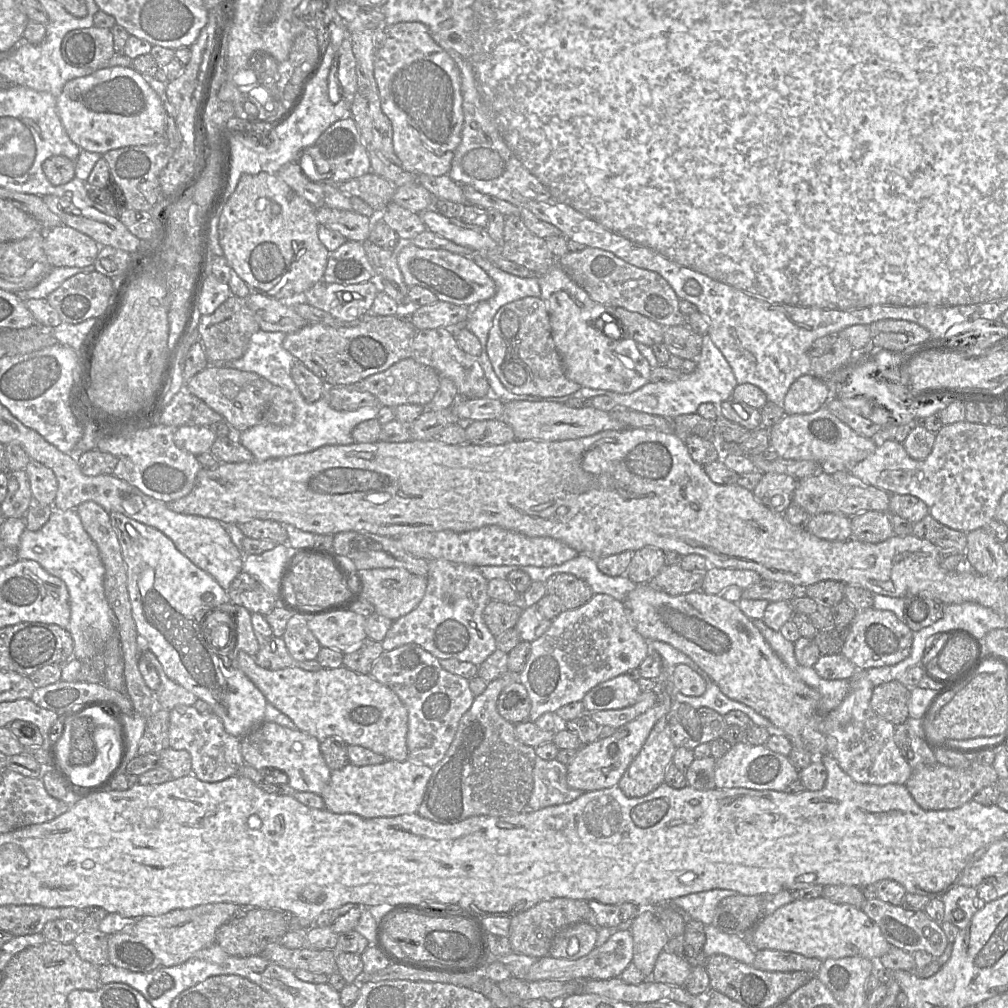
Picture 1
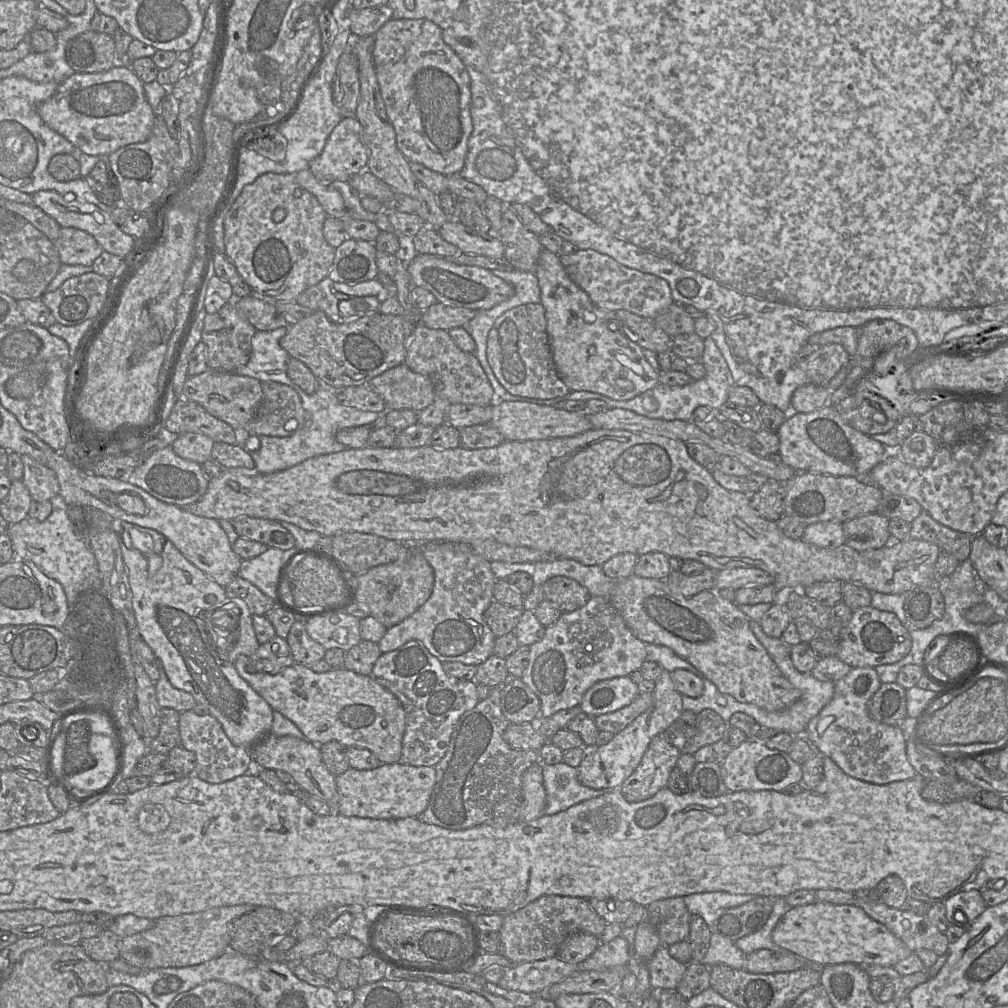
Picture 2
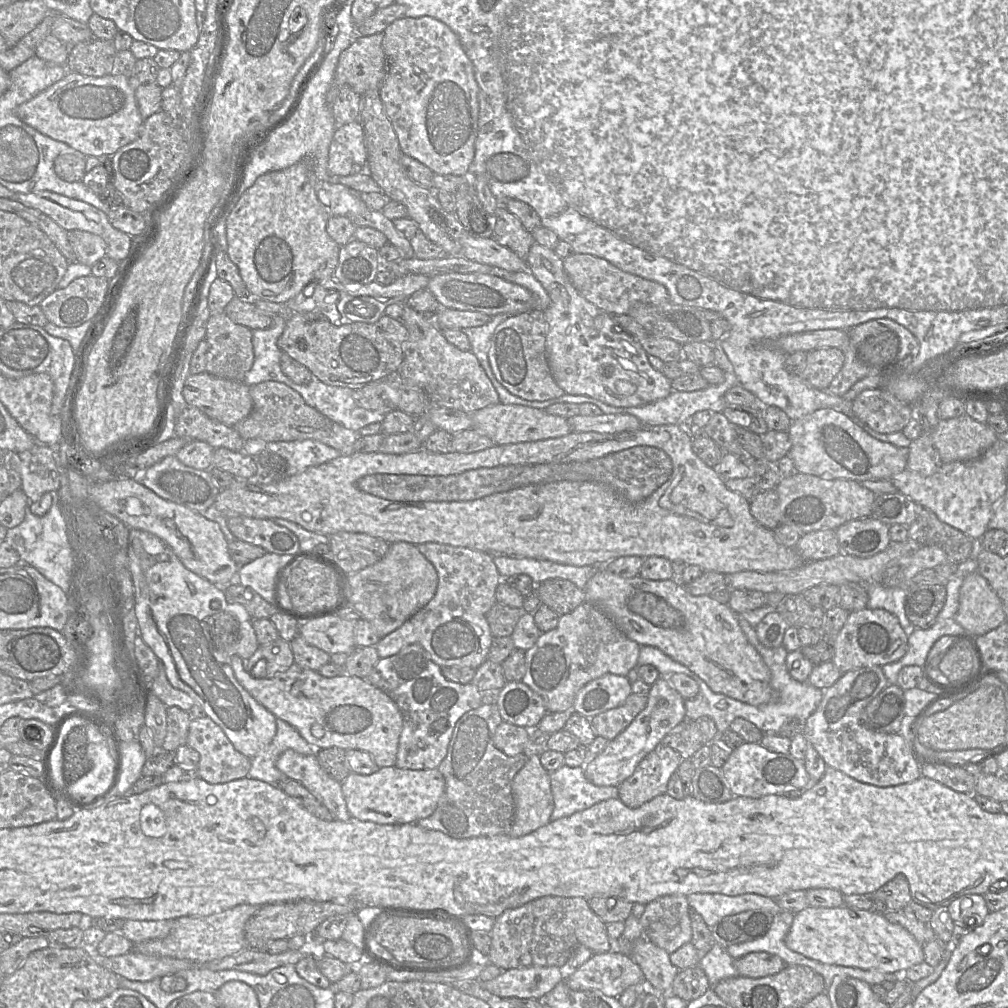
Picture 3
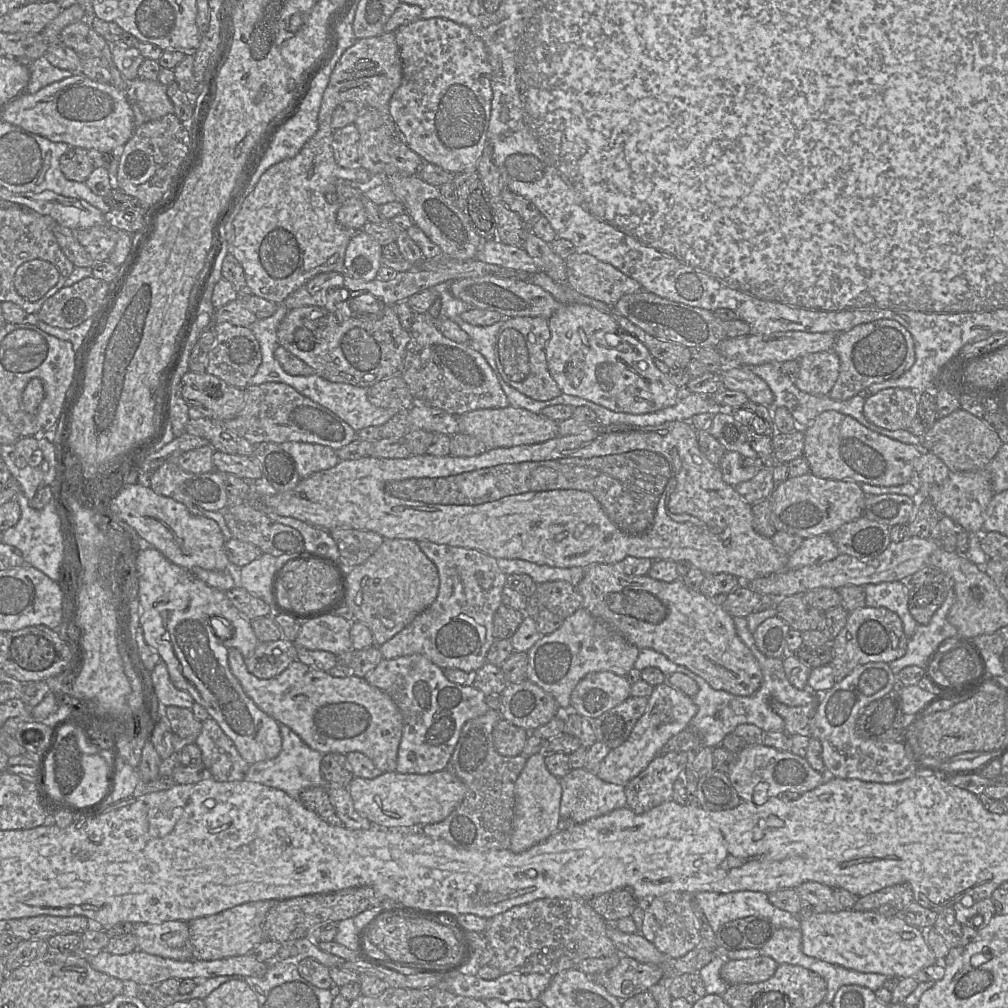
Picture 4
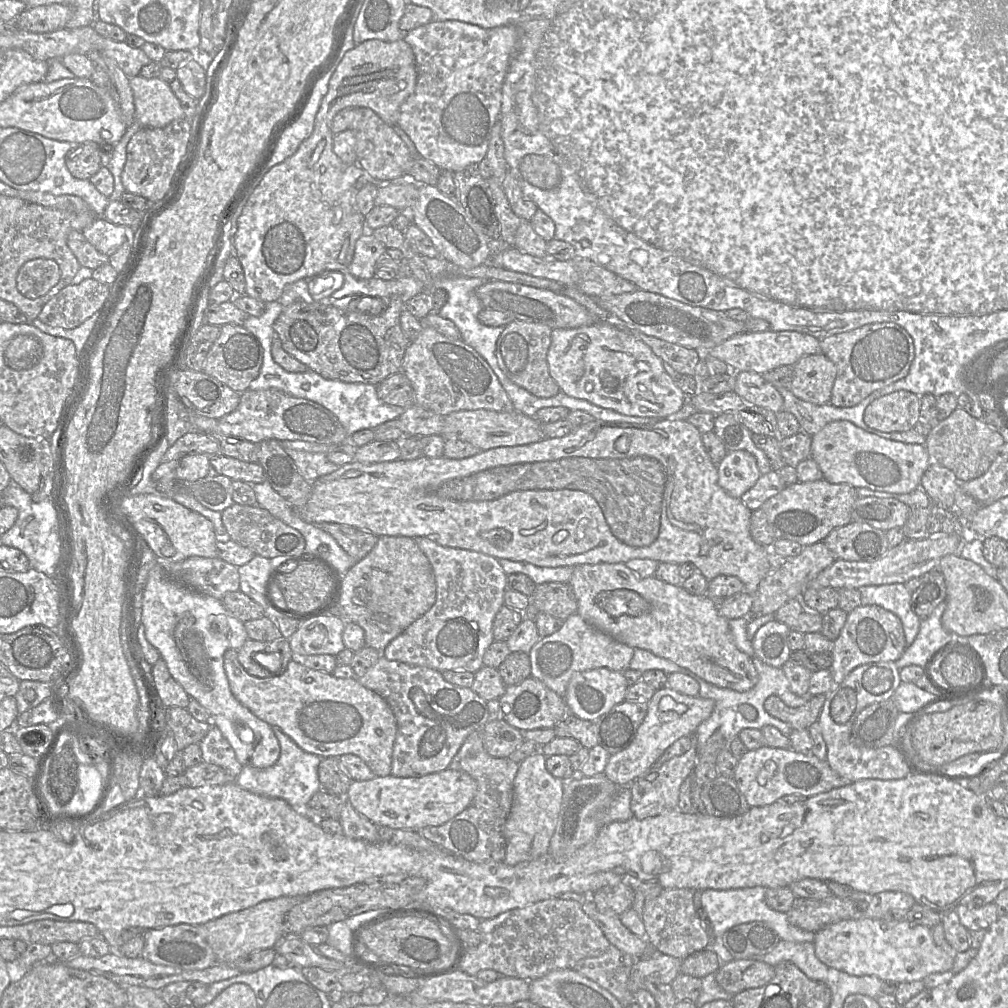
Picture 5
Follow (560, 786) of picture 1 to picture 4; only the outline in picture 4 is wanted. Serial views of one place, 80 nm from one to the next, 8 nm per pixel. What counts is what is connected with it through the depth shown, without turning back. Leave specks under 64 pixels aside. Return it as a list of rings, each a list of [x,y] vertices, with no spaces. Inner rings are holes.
[[[584,767],[571,768],[565,776],[559,778],[559,781],[562,787],[560,800],[561,820],[582,823],[591,818],[609,813],[614,809],[627,806],[623,785],[605,782]]]

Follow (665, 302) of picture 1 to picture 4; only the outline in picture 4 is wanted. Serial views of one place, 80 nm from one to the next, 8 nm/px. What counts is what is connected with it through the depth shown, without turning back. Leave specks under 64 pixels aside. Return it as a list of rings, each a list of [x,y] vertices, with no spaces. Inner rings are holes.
[[[574,252],[565,265],[568,285],[609,306],[614,306],[624,295],[643,290],[636,280],[590,254]]]

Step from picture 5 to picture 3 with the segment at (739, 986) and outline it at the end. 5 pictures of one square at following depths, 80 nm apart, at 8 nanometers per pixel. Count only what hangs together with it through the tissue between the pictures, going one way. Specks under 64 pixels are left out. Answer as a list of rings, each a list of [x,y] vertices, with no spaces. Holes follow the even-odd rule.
[[[753,952],[735,960],[737,975],[748,978],[762,978],[779,973],[786,967],[777,955],[768,952]]]

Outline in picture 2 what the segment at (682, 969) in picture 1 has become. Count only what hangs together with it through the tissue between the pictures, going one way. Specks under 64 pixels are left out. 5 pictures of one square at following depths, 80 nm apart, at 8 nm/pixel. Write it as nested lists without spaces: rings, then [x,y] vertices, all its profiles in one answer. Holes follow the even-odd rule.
[[[661,945],[647,963],[652,990],[675,991],[687,965],[671,957],[668,947]]]

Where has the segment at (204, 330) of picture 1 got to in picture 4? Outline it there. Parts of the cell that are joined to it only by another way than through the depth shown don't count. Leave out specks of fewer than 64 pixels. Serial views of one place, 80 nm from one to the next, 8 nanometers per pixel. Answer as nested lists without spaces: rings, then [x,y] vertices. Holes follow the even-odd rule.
[[[229,322],[214,323],[213,330],[216,339],[208,353],[206,372],[235,387],[246,388],[262,361],[259,342],[250,328]]]

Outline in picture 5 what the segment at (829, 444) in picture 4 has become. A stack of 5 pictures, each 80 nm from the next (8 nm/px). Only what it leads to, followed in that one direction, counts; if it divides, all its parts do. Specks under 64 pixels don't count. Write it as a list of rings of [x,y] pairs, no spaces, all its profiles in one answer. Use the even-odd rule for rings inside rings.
[[[837,420],[828,423],[812,436],[811,458],[813,458],[823,473],[823,479],[832,484],[849,484],[854,488],[869,488],[871,490],[904,494],[921,486],[921,479],[931,463],[931,457],[925,445],[906,444],[883,438],[868,432],[850,421]]]

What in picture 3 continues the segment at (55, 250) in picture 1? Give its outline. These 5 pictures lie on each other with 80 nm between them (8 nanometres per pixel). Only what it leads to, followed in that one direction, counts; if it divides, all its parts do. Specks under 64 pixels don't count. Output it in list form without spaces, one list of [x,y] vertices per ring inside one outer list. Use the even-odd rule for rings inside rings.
[[[81,230],[67,232],[68,240],[76,256],[76,262],[93,266],[106,256],[107,244],[100,236]]]

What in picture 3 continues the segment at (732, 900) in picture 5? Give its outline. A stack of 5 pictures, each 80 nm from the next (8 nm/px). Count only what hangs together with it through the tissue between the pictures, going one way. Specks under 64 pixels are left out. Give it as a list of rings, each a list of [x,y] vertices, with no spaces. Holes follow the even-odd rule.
[[[693,893],[687,896],[689,907],[699,913],[709,928],[722,918],[748,910],[764,909],[773,915],[782,909],[776,900],[754,893],[728,896],[721,893]]]

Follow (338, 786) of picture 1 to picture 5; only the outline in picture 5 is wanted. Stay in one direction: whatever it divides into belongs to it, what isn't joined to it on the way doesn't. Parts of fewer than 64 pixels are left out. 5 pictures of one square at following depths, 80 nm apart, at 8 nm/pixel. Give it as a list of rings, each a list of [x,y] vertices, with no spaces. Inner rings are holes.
[[[447,768],[421,777],[388,775],[352,781],[346,798],[357,812],[378,827],[421,830],[428,826],[440,826],[461,813],[472,802],[476,790],[476,781],[468,773]]]

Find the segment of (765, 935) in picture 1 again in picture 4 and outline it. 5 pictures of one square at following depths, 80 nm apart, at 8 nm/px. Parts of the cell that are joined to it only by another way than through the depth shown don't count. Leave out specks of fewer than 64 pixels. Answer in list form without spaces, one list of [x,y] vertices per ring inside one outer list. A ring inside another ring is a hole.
[[[853,909],[808,911],[800,916],[800,931],[805,955],[862,973],[902,979],[913,977],[919,970],[937,963],[923,931],[909,925],[902,917]]]

